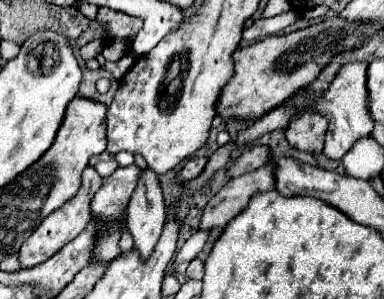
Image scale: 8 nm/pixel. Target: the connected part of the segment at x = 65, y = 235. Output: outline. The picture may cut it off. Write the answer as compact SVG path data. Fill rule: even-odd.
M86 168L84 170L84 178L82 178L82 186L78 190L78 194L68 202L64 204L60 210L52 212L40 226L36 232L32 232L32 236L26 238L26 242L22 244L18 256L20 256L20 266L22 268L32 268L32 266L38 266L42 262L46 262L48 258L52 258L52 254L56 254L62 246L66 246L66 242L70 242L72 238L76 238L90 222L90 200L92 196L96 194L96 190L102 186L102 178L96 174L94 168Z

